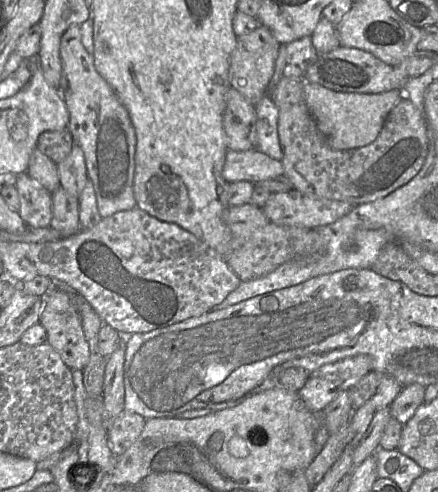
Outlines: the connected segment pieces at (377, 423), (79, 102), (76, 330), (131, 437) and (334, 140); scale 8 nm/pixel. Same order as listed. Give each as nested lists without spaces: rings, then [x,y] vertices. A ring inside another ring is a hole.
[[[390,407],[377,410],[373,419],[368,426],[366,432],[362,436],[360,442],[354,446],[352,458],[352,472],[366,458],[374,455],[376,450],[380,448],[379,443],[383,435],[386,424],[391,418]]]
[[[71,25],[60,43],[60,93],[69,111],[67,129],[84,153],[87,176],[92,182],[99,214],[106,218],[136,207],[133,193],[136,133],[130,115],[112,87],[94,66],[94,57],[83,46],[80,25]]]
[[[52,289],[46,296],[39,323],[47,331],[48,343],[71,370],[83,370],[89,362],[89,344],[85,339],[81,317],[64,289]]]
[[[123,411],[115,418],[108,429],[108,442],[115,457],[122,456],[138,439],[146,420],[137,413]]]
[[[304,82],[303,93],[318,129],[336,150],[355,149],[372,143],[391,110],[404,97],[403,90],[398,89],[377,94],[360,94],[338,92],[311,82]]]

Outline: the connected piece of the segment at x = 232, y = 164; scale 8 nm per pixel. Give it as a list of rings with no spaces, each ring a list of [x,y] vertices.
[[[257,149],[228,150],[222,170],[222,176],[227,183],[237,181],[258,183],[283,173],[281,160],[273,159]]]

